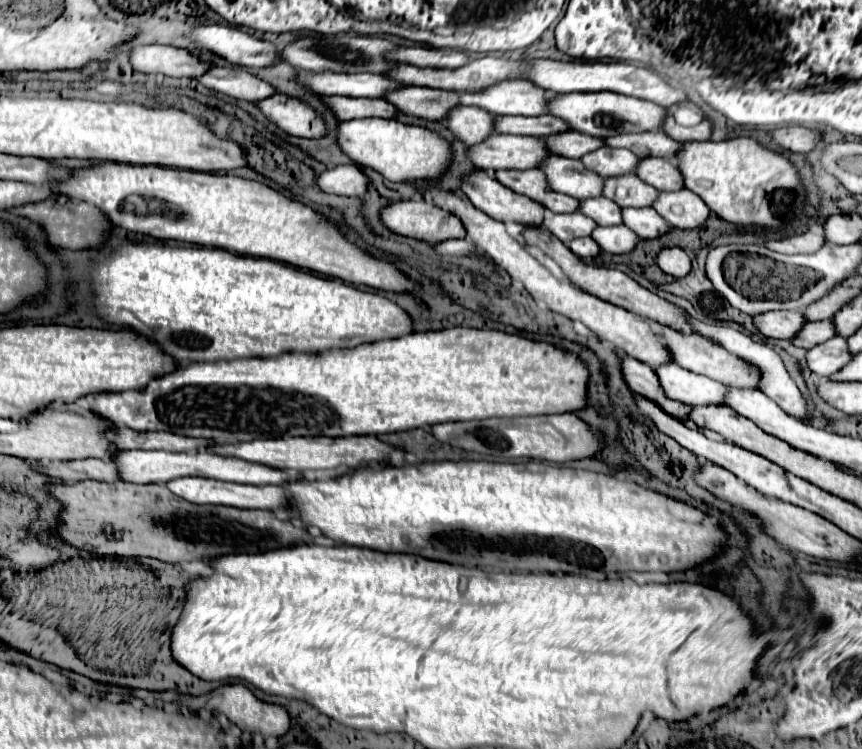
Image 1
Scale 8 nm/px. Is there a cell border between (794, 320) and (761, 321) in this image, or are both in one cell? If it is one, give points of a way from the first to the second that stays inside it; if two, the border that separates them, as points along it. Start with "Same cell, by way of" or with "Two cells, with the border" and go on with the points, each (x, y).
Same cell, by way of (795, 322)

